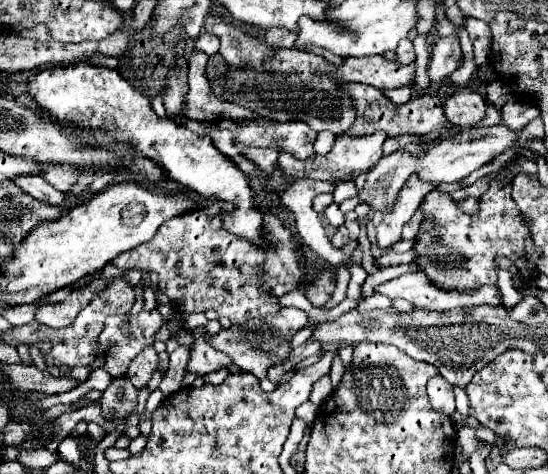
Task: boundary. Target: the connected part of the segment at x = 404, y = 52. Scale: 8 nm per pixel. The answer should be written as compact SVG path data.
M407 38L399 42L397 50L395 50L395 56L397 56L397 64L411 64L415 62L415 50L413 50L413 44Z

